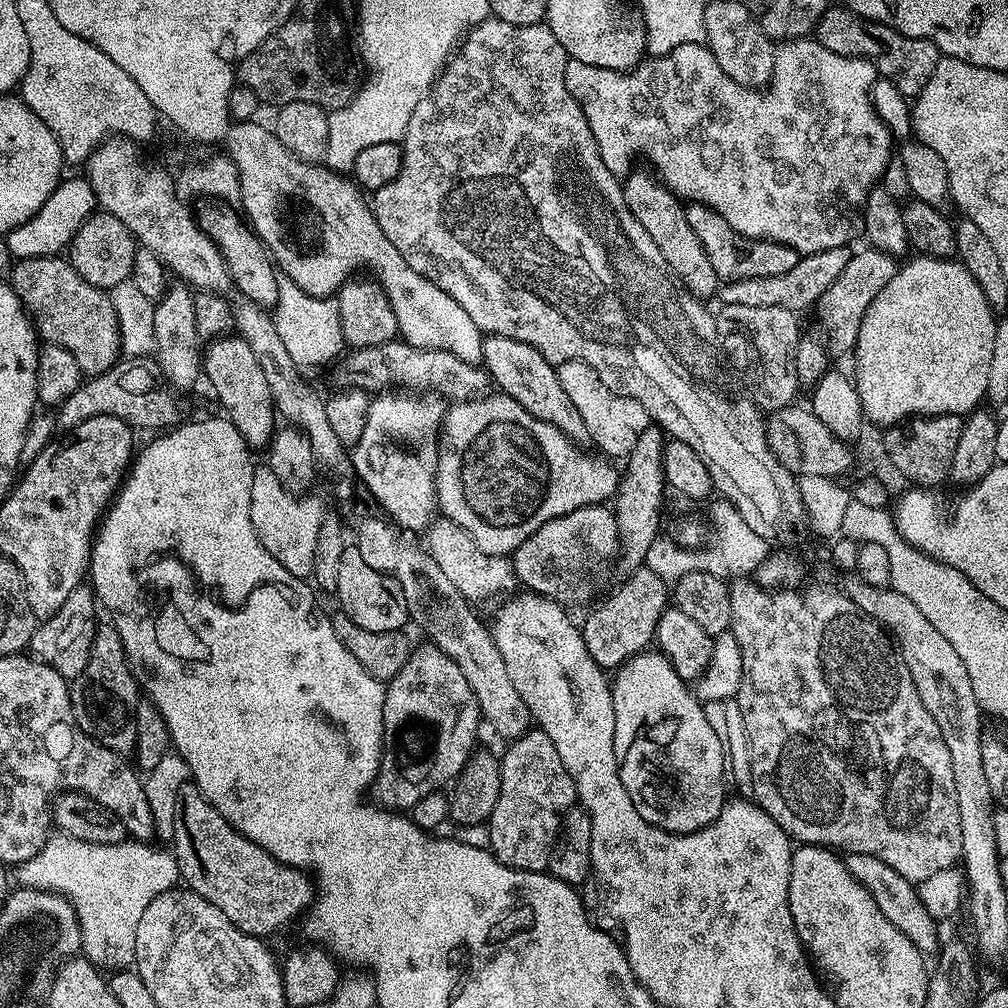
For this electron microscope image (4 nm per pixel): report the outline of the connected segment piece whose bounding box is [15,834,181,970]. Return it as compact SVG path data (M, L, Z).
M49 835L48 841L34 858L22 862L15 869L19 883L25 888L43 888L65 896L72 904L80 923L83 959L101 970L128 970L136 963L136 935L142 914L158 894L170 892L181 883L180 867L171 851L151 848L151 843L126 838L120 844L82 842L73 836Z

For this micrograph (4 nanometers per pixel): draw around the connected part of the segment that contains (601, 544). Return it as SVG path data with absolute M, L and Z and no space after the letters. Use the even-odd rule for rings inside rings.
M604 504L582 506L578 510L570 510L570 514L562 514L550 522L542 525L537 532L530 534L522 546L518 546L510 559L512 569L516 571L516 579L527 591L538 596L545 596L547 600L565 606L584 604L592 596L592 572L599 570L603 564L608 564L620 555L620 538L616 525L616 513Z

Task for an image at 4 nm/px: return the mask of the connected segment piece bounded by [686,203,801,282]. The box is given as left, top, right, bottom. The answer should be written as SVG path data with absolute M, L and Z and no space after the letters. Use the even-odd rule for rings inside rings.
M689 203L686 208L686 222L694 226L694 234L698 234L698 242L702 242L702 250L706 250L706 258L710 258L710 266L714 266L717 281L745 280L746 278L774 278L774 274L786 274L801 255L790 246L779 244L773 240L752 240L748 236L738 234L722 214L705 204Z

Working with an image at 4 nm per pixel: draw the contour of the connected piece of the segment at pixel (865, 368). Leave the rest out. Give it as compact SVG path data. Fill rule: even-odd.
M923 254L915 257L917 260L909 259L909 264L901 263L897 267L894 278L882 286L878 298L870 302L870 306L862 320L862 326L858 330L858 338L854 349L856 356L856 376L854 383L860 401L864 407L864 415L869 421L883 426L891 426L901 422L907 422L913 418L923 418L926 416L958 416L963 417L973 410L981 407L980 399L983 401L988 395L988 383L990 382L990 358L994 355L994 334L996 333L997 317L994 315L994 309L988 304L986 294L982 294L982 286L974 282L970 270L966 270L959 259L949 258L940 260L937 256L926 256Z

